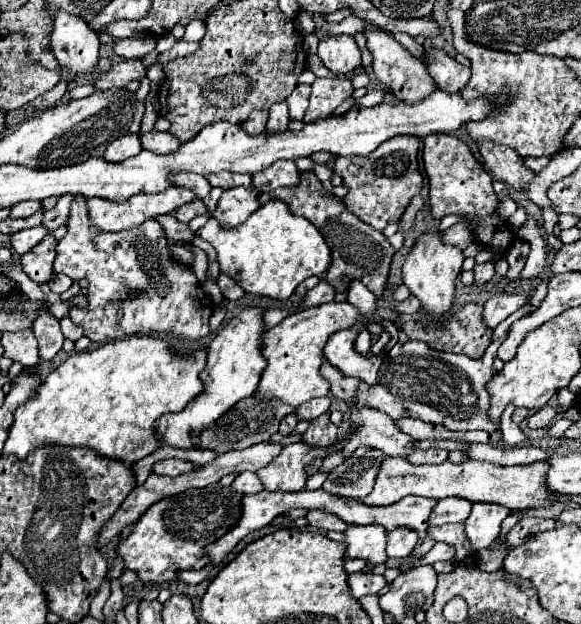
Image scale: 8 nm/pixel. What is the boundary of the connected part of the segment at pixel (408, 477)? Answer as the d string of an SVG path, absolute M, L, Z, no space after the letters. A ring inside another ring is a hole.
M386 457L380 473L374 483L374 491L362 499L366 505L390 505L398 503L406 495L422 495L432 499L444 497L464 497L468 501L486 501L486 503L500 503L508 509L542 509L554 505L552 499L556 493L546 485L546 473L550 465L546 461L530 463L530 465L516 465L516 467L500 467L486 461L464 461L454 465L450 461L442 465L412 465L400 457Z

